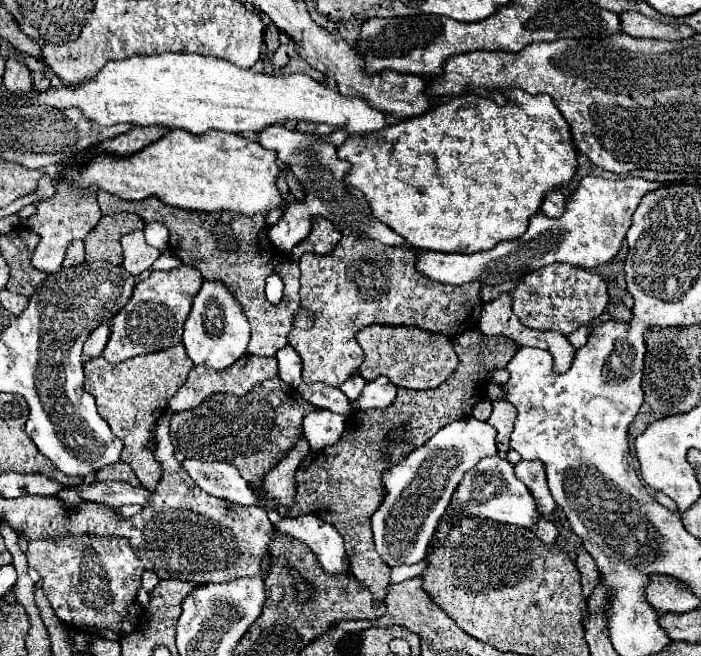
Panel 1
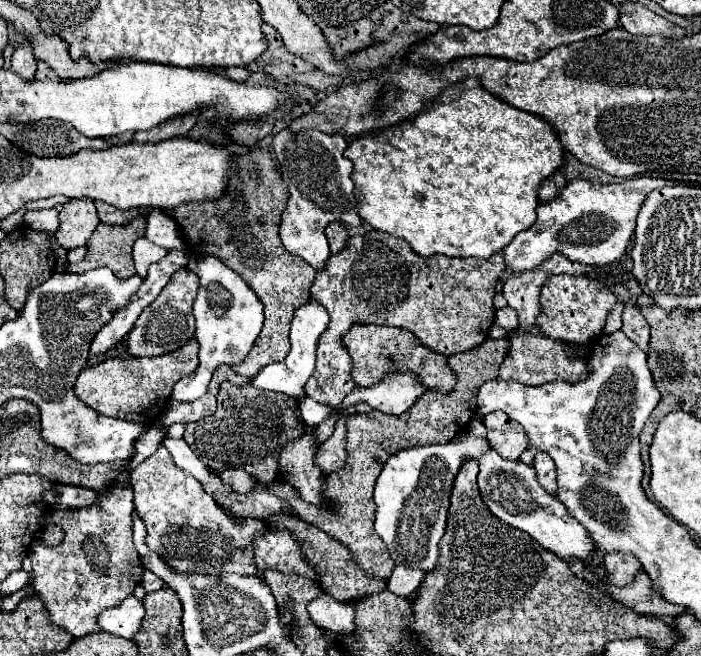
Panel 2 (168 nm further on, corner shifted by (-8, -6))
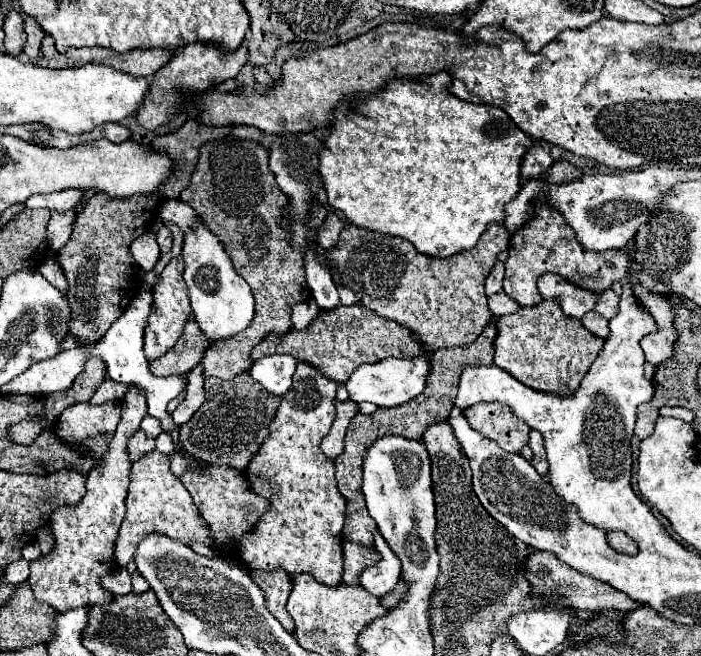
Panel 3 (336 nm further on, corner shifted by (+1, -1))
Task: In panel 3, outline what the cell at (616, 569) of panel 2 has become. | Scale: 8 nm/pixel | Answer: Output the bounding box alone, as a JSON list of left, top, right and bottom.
[607,531,639,555]

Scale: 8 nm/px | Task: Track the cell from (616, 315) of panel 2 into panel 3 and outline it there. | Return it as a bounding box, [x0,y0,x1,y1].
[595,289,620,320]

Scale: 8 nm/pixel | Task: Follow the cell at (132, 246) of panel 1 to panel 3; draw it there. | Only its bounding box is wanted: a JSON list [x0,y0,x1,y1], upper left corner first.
[131,233,161,271]

